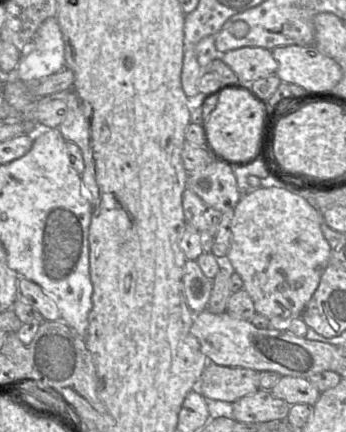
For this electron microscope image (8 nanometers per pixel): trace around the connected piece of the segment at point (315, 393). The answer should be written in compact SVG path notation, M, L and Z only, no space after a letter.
M282 376L270 393L289 405L308 404L310 406L316 403L321 394L309 379L291 376Z

